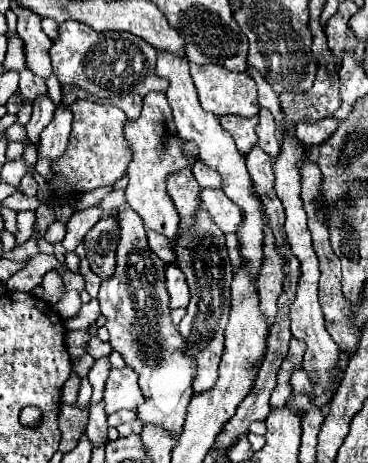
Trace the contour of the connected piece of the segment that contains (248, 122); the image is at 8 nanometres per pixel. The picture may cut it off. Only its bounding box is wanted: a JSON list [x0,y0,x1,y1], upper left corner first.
[221,115,257,157]

